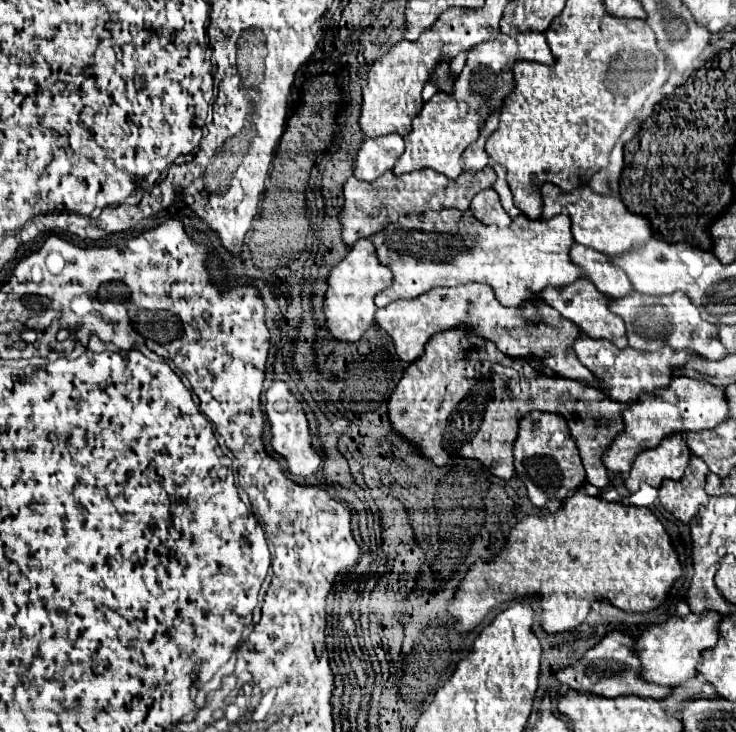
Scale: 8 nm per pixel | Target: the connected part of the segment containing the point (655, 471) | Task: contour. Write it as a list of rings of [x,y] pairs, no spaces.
[[[670,433],[660,441],[660,445],[642,451],[634,459],[624,485],[632,493],[638,491],[640,483],[660,487],[664,479],[680,479],[688,467],[688,461],[690,461],[690,449],[682,441],[682,435]]]

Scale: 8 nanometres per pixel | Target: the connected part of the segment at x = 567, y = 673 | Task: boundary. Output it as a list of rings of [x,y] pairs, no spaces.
[[[610,631],[602,637],[600,643],[596,643],[594,647],[590,647],[582,659],[578,659],[576,663],[556,671],[556,679],[564,685],[568,685],[570,689],[578,691],[578,693],[586,693],[586,695],[600,695],[606,699],[614,699],[620,695],[640,695],[640,697],[650,697],[650,699],[658,699],[662,701],[672,689],[664,689],[662,685],[652,685],[646,683],[644,679],[640,679],[640,661],[636,657],[636,651],[632,651],[632,643],[634,639],[620,633],[620,631]]]

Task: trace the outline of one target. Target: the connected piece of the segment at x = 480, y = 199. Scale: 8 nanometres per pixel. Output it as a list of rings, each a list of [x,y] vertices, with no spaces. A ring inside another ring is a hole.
[[[484,189],[480,191],[470,205],[470,211],[474,213],[474,217],[484,223],[484,225],[498,225],[498,227],[508,227],[512,223],[512,219],[508,217],[508,213],[498,205],[498,197],[494,189]]]

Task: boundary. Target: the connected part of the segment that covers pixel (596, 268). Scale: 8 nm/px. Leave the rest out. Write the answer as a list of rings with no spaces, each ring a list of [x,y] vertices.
[[[574,243],[570,249],[570,261],[582,267],[594,287],[608,297],[616,299],[632,291],[632,285],[628,285],[628,277],[624,277],[624,273],[620,273],[620,269],[616,269],[616,265],[608,261],[608,255],[600,251]]]

